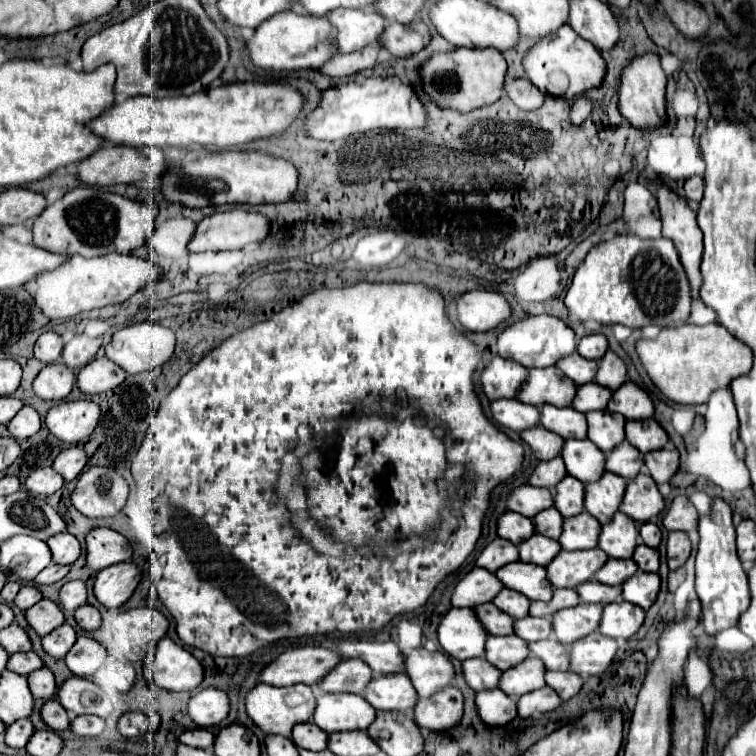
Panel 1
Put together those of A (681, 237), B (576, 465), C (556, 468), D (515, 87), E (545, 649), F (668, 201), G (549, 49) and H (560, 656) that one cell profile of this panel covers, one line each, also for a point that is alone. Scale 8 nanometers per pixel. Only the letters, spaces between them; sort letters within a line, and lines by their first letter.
A F
B
C
D
E H
G

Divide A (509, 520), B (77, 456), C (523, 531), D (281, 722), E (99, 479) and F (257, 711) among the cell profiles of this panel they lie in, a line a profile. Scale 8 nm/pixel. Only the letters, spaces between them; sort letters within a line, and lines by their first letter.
A C
B
D F
E

